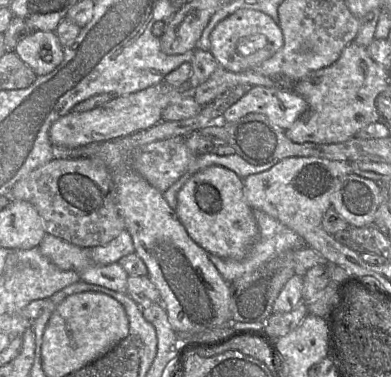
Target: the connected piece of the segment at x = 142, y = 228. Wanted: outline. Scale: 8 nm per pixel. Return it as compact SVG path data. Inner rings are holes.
M237 85L219 95L216 99L204 106L194 117L178 121L160 121L144 130L137 131L127 136L103 141L93 142L74 149L57 149L57 158L92 158L101 160L108 170L113 186L113 197L118 212L125 223L125 230L131 235L135 253L143 260L147 269L148 277L159 290L161 303L163 304L169 322L177 334L198 334L204 331L221 328L231 324L230 312L230 283L226 282L217 268L208 258L201 246L194 242L186 229L179 221L175 210L165 200L162 192L151 186L131 165L132 154L140 147L150 142L168 139L176 136L187 136L192 132L199 131L207 126L215 125L222 119L224 112L241 99L252 86Z

